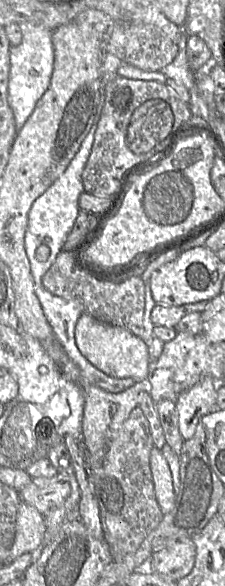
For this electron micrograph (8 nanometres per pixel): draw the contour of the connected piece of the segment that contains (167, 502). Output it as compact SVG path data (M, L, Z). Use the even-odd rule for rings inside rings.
M156 447L150 453L150 466L156 499L163 514L166 514L174 508L176 495L169 464L162 451Z

